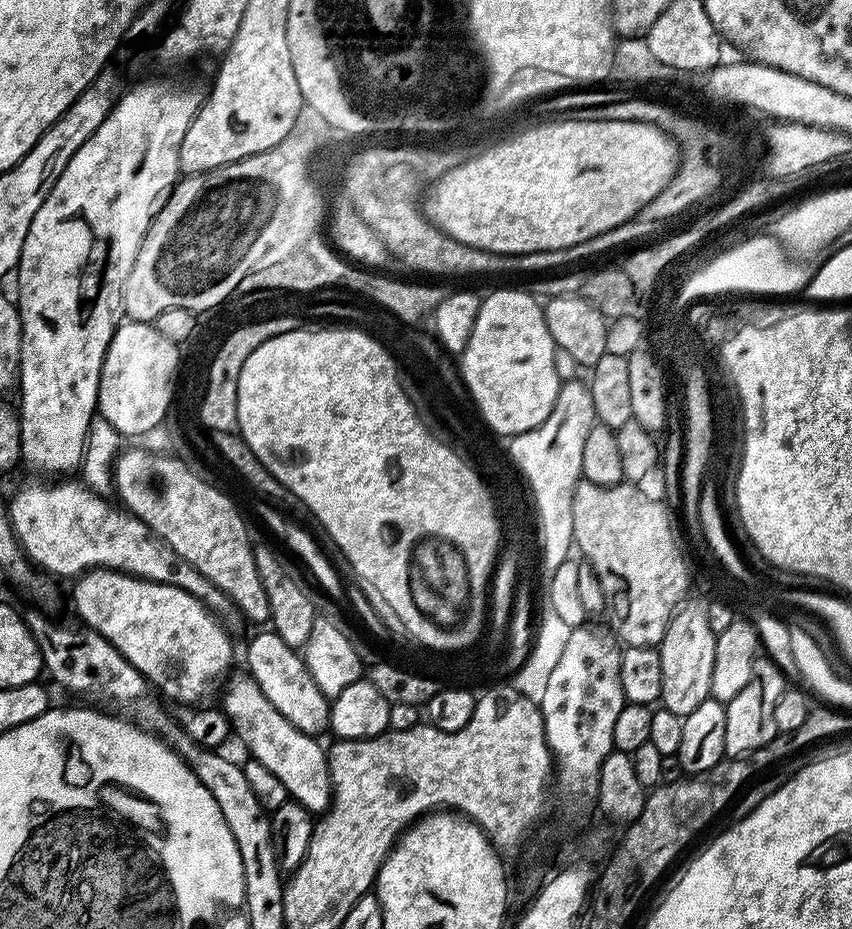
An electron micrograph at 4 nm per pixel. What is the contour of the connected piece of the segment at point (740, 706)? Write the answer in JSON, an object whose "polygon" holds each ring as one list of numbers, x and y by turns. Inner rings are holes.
{"polygon":[[757,655,750,682,726,706,726,734,724,735,725,757,747,757,749,753,766,746,778,735,774,726,774,702,786,687,785,673,780,671,767,655]]}

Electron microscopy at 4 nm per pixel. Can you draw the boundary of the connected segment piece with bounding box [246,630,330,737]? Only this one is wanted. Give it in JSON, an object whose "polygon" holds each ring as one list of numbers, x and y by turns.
{"polygon":[[271,630,257,632,260,633,248,644,248,665,246,665,248,675,254,678,262,694,270,698,274,710,278,710,278,714,282,714,282,718,286,718,290,726,302,730,308,736,319,737,320,732,327,733,330,700,322,694,322,690,318,690,314,678,310,678,310,670,303,655,297,649,286,646,286,642,282,642,282,638,278,638,276,632]]}

